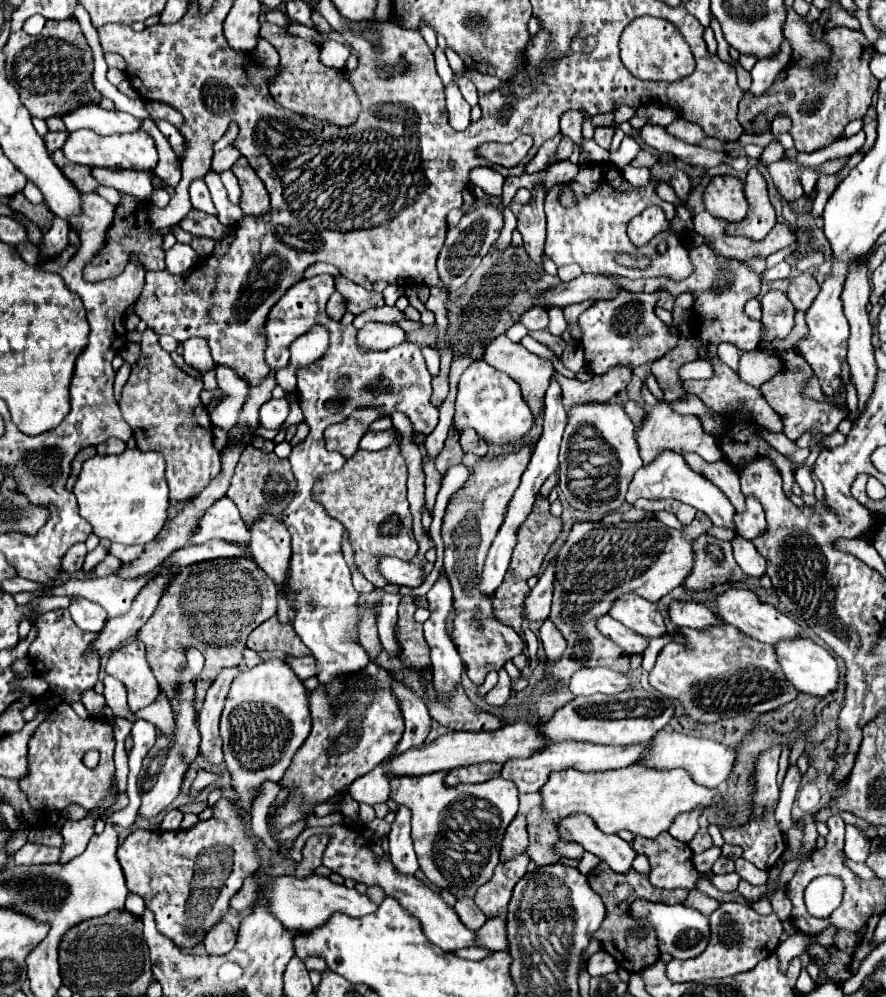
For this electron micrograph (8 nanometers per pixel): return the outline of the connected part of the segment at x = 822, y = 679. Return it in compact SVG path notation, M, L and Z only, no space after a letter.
M799 637L799 641L783 641L783 645L777 645L775 651L777 651L777 661L779 661L785 677L801 693L807 693L813 697L827 697L837 689L839 667L837 667L835 657L825 647L813 643L807 637Z

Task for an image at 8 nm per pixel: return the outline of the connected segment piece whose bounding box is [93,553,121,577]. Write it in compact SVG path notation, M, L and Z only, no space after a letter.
M109 553L109 555L95 567L93 573L95 573L95 577L105 577L105 575L113 575L117 567L121 567L121 561Z

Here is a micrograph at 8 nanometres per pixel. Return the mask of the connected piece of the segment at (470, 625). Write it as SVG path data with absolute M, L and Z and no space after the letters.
M525 443L517 451L511 451L507 455L497 455L493 459L483 457L473 467L465 485L449 499L441 525L441 537L445 543L445 573L453 587L453 605L457 611L453 643L457 645L459 655L465 659L469 679L475 685L481 685L489 671L501 669L509 659L525 651L523 639L511 627L499 625L499 621L491 617L491 597L479 595L477 583L487 551L499 527L503 525L507 505L515 489L519 487L521 475L531 459L531 453L531 443Z

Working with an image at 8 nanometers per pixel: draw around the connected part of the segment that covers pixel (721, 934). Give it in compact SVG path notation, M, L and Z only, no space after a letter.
M721 903L711 913L711 943L709 947L695 959L679 961L673 959L667 963L667 977L671 981L703 981L703 979L723 979L733 977L743 971L751 971L759 961L767 959L779 945L779 937L783 933L781 921L775 913L759 915L749 905L743 903Z

